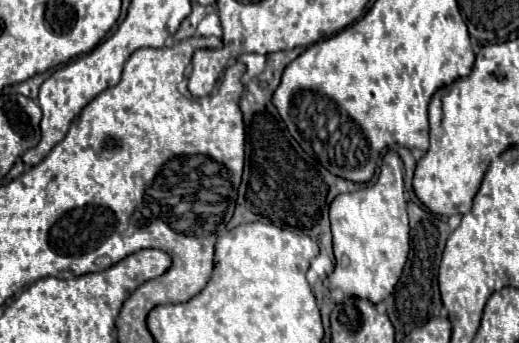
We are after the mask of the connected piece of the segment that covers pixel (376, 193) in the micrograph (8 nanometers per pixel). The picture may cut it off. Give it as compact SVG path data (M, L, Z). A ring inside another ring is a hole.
M396 152L384 156L376 184L334 198L330 204L330 222L336 266L324 280L324 286L328 290L342 290L344 296L366 298L368 302L380 304L394 292L410 248L402 160Z

